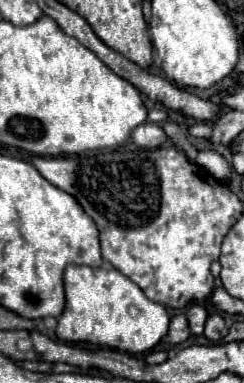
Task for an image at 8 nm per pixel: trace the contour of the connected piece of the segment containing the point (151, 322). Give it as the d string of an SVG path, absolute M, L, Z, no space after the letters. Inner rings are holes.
M67 265L63 281L65 309L57 325L57 337L61 341L93 343L137 355L153 349L169 329L167 309L155 301L149 301L141 287L117 269Z

